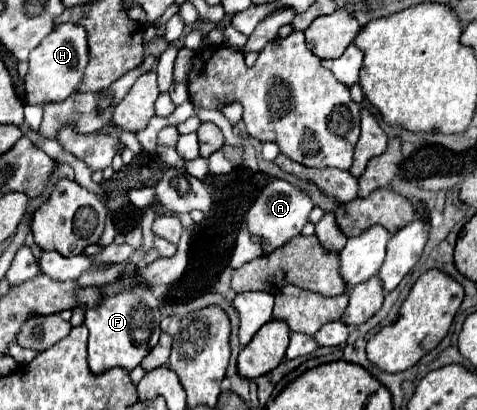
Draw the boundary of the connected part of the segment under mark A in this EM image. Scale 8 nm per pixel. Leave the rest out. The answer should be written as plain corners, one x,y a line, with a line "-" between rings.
270,180
268,186
260,192
258,200
252,204
252,208
246,214
246,228
250,236
260,238
262,256
272,254
276,248
282,248
286,242
290,242
294,236
300,234
304,224
308,222
308,214
314,208
312,200
296,190
290,182
284,180

